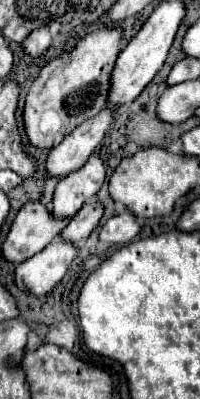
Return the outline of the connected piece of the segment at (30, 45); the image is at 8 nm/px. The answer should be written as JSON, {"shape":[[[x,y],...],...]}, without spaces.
{"shape":[[[47,26],[35,30],[35,32],[29,34],[29,38],[23,42],[25,52],[31,54],[31,56],[39,56],[39,54],[45,52],[49,46],[51,46],[51,34],[49,34],[49,28],[47,28]]]}

